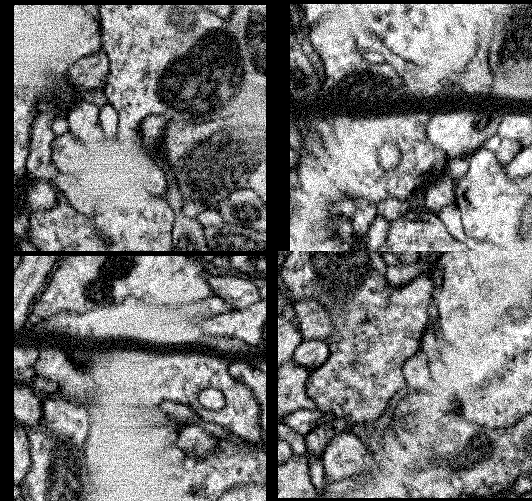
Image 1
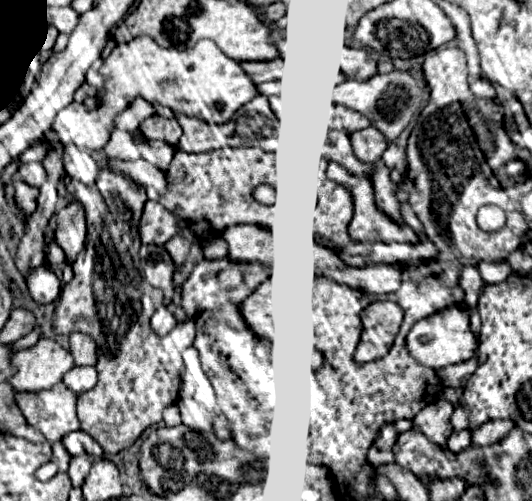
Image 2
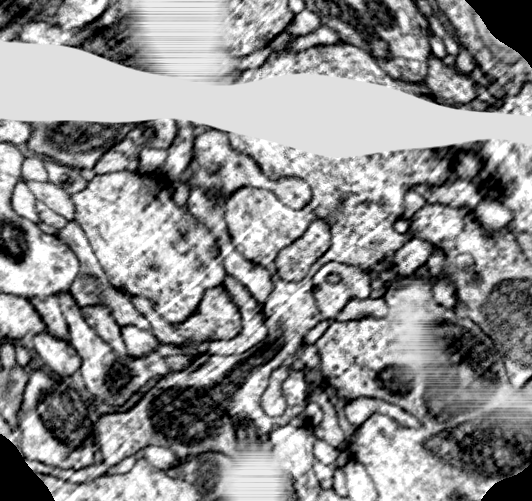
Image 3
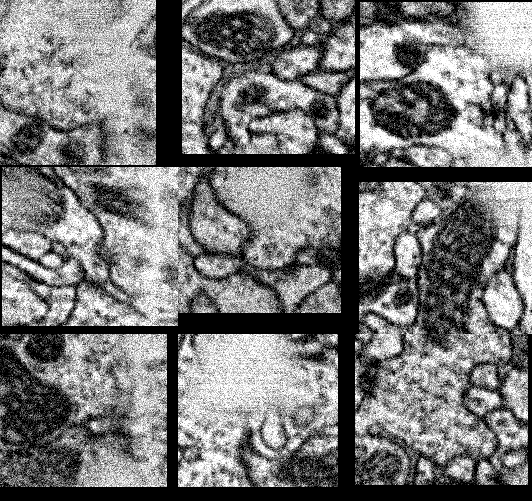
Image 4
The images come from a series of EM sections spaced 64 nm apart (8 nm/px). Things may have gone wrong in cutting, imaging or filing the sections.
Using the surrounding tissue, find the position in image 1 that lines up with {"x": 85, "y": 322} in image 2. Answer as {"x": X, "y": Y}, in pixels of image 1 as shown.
{"x": 307, "y": 295}

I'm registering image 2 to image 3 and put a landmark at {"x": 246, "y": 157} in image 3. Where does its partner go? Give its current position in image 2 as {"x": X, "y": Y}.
{"x": 218, "y": 328}

